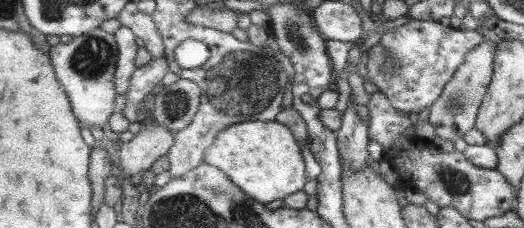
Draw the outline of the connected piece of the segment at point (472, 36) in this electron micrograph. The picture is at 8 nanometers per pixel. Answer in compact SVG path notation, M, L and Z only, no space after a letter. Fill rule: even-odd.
M408 18L404 25L380 35L374 46L369 48L365 76L385 94L394 109L416 116L424 107L434 103L470 49L480 43L482 36L476 30L454 29L439 22ZM386 60L390 60L388 71L382 69Z

